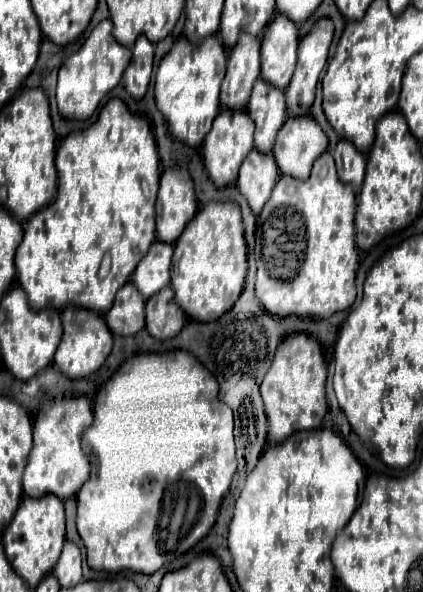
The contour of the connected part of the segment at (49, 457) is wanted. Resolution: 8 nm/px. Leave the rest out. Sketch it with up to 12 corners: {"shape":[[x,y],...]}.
{"shape":[[86,396],[44,400],[24,494],[74,498],[90,474]]}

